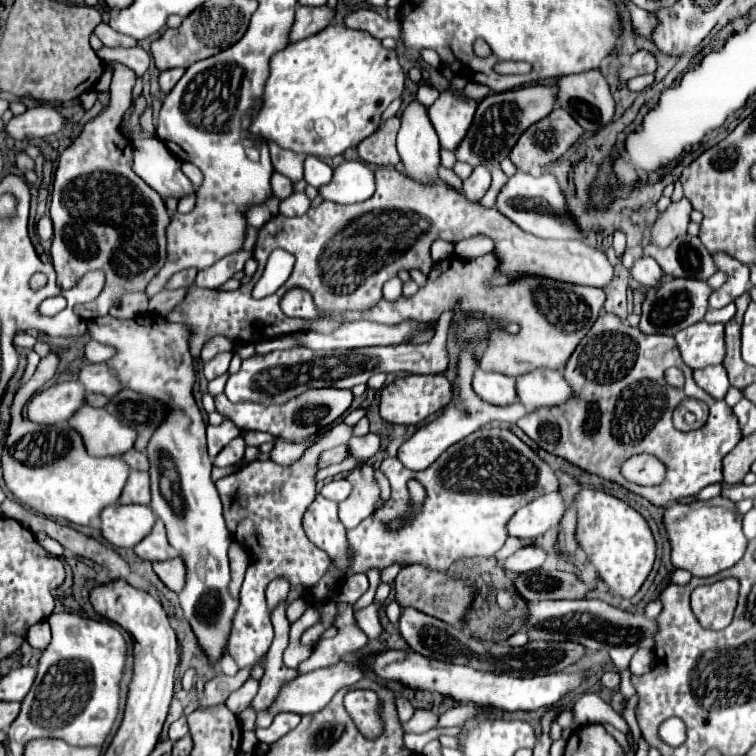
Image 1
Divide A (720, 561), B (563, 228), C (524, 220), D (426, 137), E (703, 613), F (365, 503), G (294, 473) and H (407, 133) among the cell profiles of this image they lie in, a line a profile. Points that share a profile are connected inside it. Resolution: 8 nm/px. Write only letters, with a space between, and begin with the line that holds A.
A
B C
D H
E
F
G

